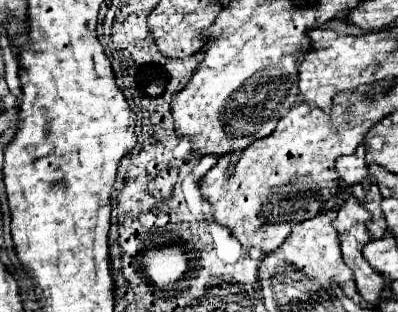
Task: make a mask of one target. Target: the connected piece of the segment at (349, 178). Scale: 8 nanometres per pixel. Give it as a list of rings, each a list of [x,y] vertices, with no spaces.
[[[360,145],[356,149],[354,155],[344,155],[336,159],[336,169],[340,173],[340,177],[346,183],[362,183],[368,173],[366,173],[366,163],[364,163],[364,145]]]

